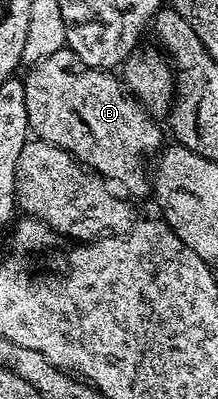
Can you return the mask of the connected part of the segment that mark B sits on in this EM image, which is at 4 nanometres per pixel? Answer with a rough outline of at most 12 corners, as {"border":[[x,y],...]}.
{"border":[[69,47],[24,76],[30,132],[149,197],[155,117]]}

